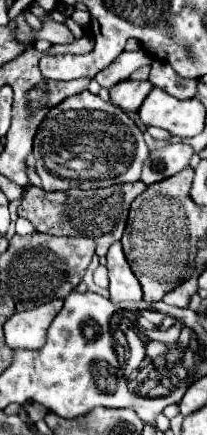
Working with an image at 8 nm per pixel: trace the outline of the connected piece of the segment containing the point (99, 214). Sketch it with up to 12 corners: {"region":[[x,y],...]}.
{"region":[[142,181],[48,193],[18,215],[38,233],[86,235],[98,255],[122,239]]}

